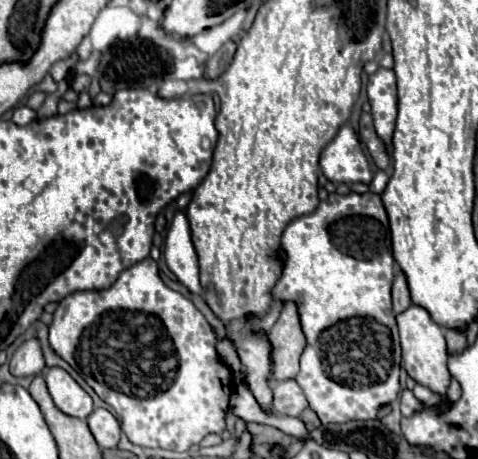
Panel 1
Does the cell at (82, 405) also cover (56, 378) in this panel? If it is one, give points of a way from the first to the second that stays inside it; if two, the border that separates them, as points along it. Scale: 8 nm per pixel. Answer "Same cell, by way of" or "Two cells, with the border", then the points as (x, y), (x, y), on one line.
Same cell, by way of (68, 392)

